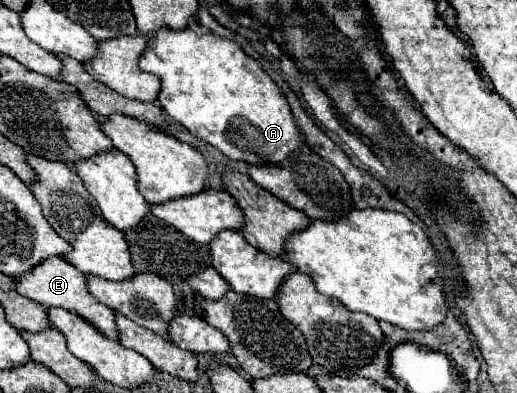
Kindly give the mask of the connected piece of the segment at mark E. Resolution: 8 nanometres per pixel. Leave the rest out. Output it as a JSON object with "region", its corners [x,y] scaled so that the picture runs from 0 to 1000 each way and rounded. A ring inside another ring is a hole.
{"region":[[[93,654],[77,664],[70,679],[50,690],[39,710],[31,710],[31,740],[54,761],[66,761],[70,771],[85,781],[120,781],[132,786],[135,796],[155,802],[166,812],[174,827],[182,827],[190,842],[197,842],[209,863],[228,868],[228,842],[224,842],[224,817],[221,817],[221,791],[197,771],[190,771],[174,740],[166,735],[166,705],[159,690],[128,669],[120,654]]]}

